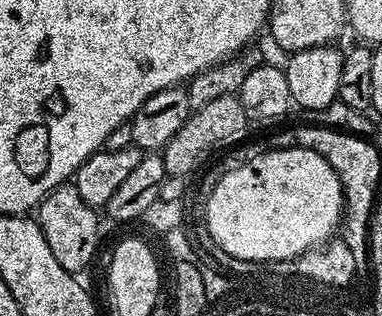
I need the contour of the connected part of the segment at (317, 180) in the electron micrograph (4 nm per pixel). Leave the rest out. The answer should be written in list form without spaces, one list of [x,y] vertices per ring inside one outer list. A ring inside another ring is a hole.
[[[270,148],[259,156],[243,159],[240,166],[220,178],[211,197],[207,200],[206,228],[227,257],[253,260],[264,264],[277,260],[295,259],[317,249],[321,240],[337,233],[344,211],[342,183],[328,166],[326,159],[316,150],[302,148]]]

